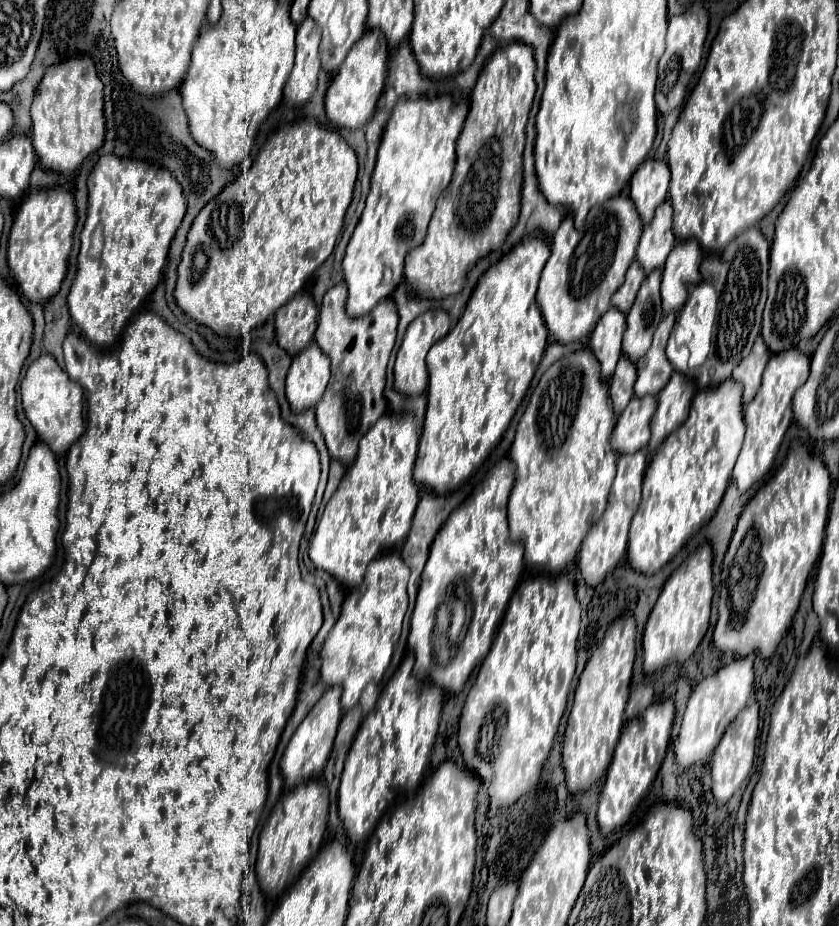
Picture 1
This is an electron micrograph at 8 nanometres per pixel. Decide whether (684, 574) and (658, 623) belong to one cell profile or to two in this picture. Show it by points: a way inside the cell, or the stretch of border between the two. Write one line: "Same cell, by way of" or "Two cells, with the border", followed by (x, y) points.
Same cell, by way of (676, 616)

